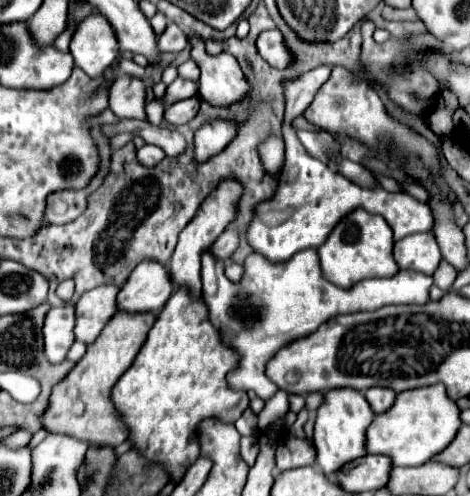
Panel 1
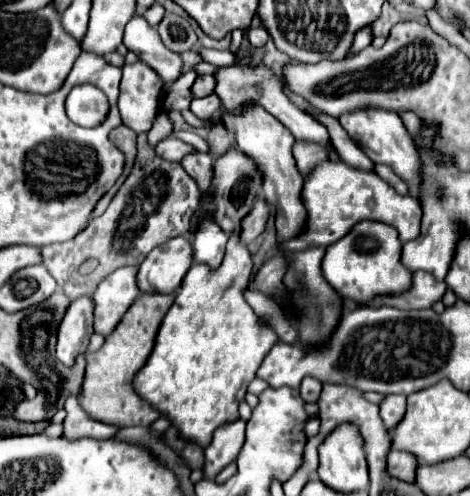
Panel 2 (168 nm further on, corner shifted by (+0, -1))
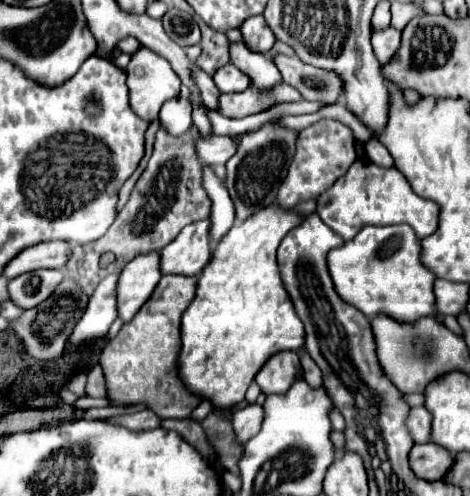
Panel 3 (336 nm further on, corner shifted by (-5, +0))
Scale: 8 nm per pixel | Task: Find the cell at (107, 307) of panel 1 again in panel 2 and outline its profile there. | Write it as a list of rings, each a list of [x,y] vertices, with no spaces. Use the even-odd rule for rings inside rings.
[[[119,268],[115,270],[113,274],[109,274],[99,286],[97,290],[93,292],[93,314],[95,314],[95,322],[93,322],[93,328],[97,334],[111,334],[113,328],[117,326],[117,322],[123,318],[123,314],[127,312],[127,308],[133,304],[133,300],[137,298],[139,294],[139,288],[137,288],[137,280],[135,280],[135,274],[137,274],[137,268]]]

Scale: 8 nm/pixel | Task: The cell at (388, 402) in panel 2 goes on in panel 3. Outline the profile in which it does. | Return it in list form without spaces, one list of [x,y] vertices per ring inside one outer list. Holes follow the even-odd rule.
[[[424,407],[410,409],[408,429],[414,435],[416,443],[428,443],[430,441],[430,413]]]

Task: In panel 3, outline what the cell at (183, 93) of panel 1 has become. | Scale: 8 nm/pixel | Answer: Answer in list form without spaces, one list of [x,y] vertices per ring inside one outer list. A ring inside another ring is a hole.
[[[228,63],[216,71],[214,83],[222,93],[244,91],[250,87],[250,79],[246,79],[246,75],[242,71],[238,71],[238,67],[234,67],[232,63]]]

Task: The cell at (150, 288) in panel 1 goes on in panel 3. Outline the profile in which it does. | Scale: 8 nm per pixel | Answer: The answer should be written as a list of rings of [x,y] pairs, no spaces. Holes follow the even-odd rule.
[[[210,219],[188,225],[170,245],[160,251],[164,275],[198,275],[210,261]]]

